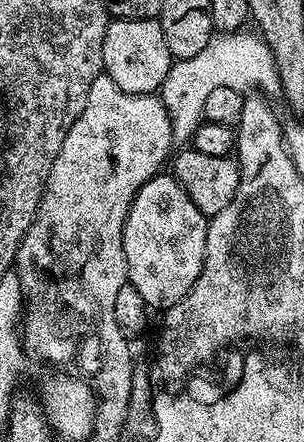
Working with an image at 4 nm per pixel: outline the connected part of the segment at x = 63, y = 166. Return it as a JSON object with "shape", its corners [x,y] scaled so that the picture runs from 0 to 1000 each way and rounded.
{"shape":[[[345,170],[319,174],[303,188],[303,197],[289,197],[289,233],[276,233],[276,251],[263,251],[250,278],[237,278],[224,305],[211,305],[211,333],[197,333],[197,351],[184,351],[184,369],[171,369],[171,387],[151,407],[151,430],[138,437],[132,468],[105,495],[105,514],[92,514],[92,523],[59,561],[53,615],[79,665],[79,724],[66,735],[66,760],[76,783],[95,796],[102,790],[105,796],[128,799],[151,817],[204,817],[214,808],[240,803],[270,744],[296,744],[306,735],[336,735],[345,726],[352,733],[372,719],[382,658],[395,658],[395,649],[408,649],[421,640],[408,550],[401,548],[401,516],[414,502],[414,489],[434,468],[447,432],[461,432],[461,423],[474,423],[474,414],[487,414],[487,405],[520,398],[526,385],[543,376],[533,371],[543,369],[546,353],[553,353],[549,364],[563,353],[559,328],[569,330],[572,326],[559,256],[539,242],[530,217],[395,206],[395,197],[382,197],[382,188],[368,188],[368,179]]]}

